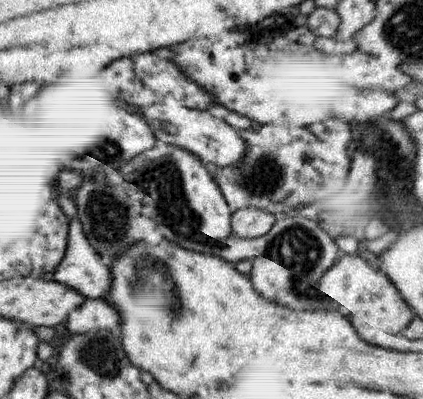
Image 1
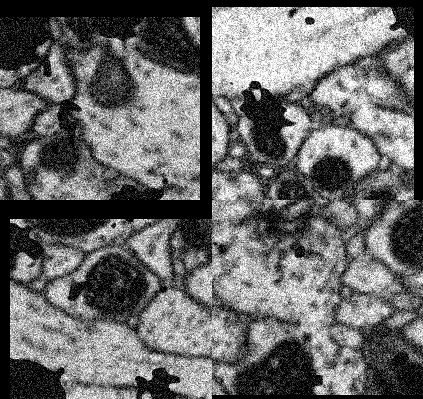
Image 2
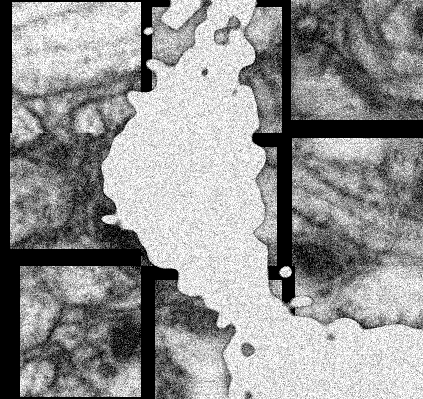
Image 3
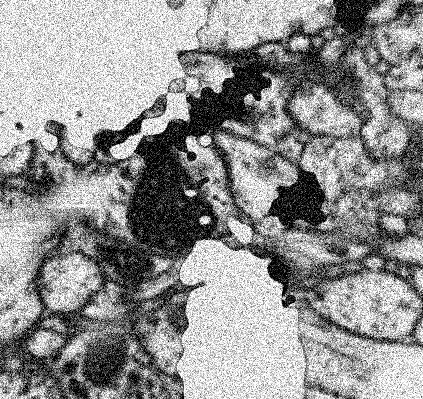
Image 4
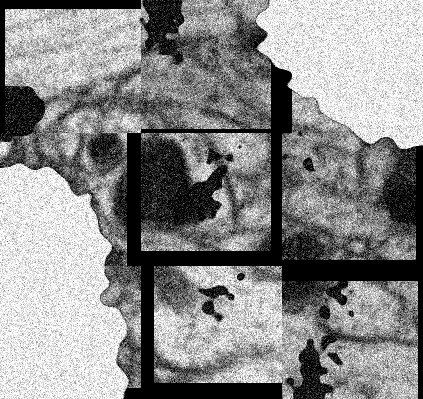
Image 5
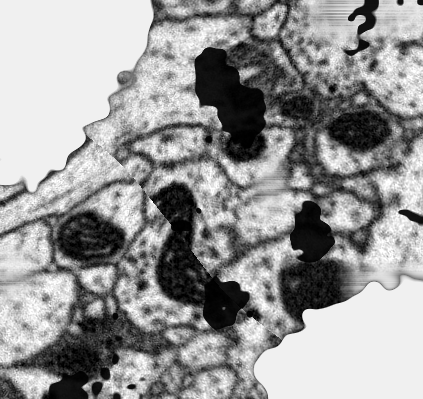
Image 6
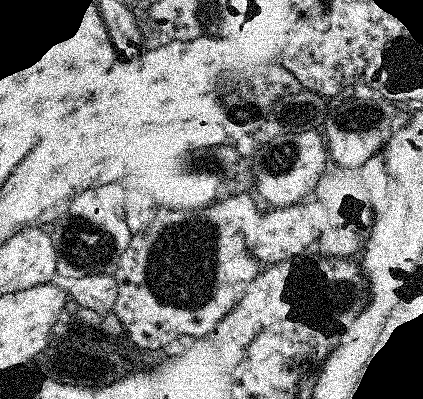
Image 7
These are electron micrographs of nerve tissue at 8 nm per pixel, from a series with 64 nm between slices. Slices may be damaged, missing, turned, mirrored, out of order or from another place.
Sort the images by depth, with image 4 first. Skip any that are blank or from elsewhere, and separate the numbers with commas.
4, 3, 5, 1, 2, 7, 6

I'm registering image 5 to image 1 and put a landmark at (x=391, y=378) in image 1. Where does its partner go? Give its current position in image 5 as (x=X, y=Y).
(x=355, y=368)

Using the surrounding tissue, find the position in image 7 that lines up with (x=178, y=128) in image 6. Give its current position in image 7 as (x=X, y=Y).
(x=195, y=153)

